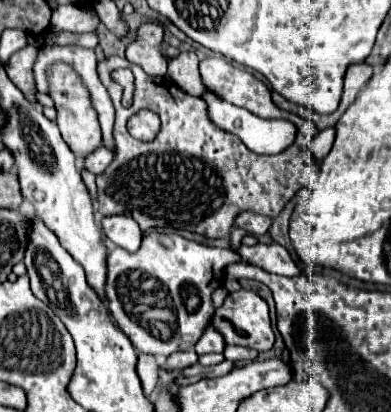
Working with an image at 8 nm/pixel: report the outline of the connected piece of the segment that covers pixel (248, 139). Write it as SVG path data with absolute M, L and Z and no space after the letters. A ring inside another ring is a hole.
M210 91L204 95L204 101L208 103L208 115L210 115L212 123L218 125L220 129L226 129L226 131L238 135L242 139L242 143L246 143L248 149L254 151L254 153L280 153L282 149L286 149L294 141L296 127L290 121L284 121L284 119L262 119L262 117L258 119L254 113L250 113L250 111L246 111L242 107L230 105L228 101L220 99L218 95L214 95Z

